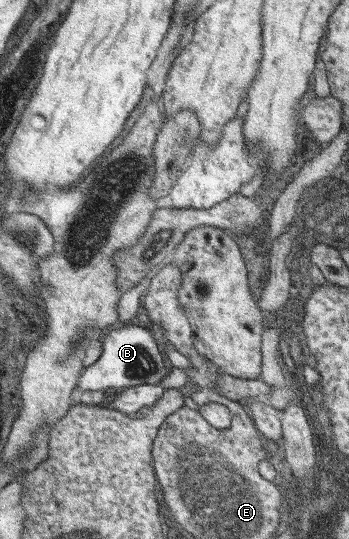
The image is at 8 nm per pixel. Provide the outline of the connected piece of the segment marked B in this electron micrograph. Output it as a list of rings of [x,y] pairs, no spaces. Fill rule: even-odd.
[[[129,322],[115,330],[108,330],[100,341],[102,346],[100,358],[84,368],[78,380],[80,389],[113,393],[141,384],[155,385],[167,375],[158,345],[145,327],[134,326]]]

